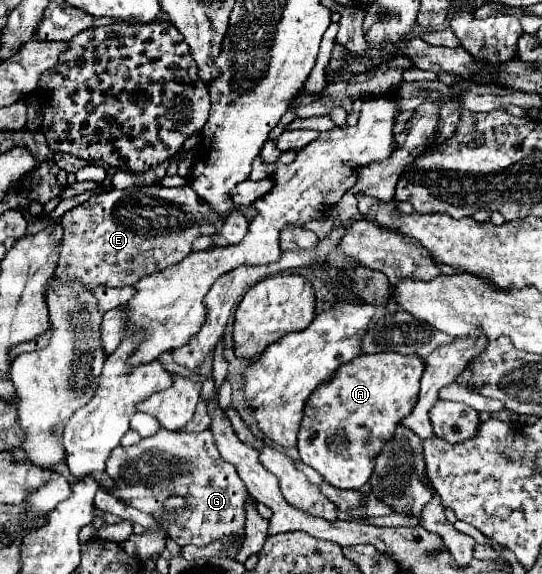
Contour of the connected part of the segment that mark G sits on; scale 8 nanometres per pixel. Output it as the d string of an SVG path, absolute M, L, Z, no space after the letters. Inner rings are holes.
M160 428L154 436L142 438L134 446L118 446L106 462L106 472L116 482L116 492L112 494L160 520L178 546L208 546L218 540L230 550L240 550L250 494L234 466L222 460L210 430L168 432ZM172 496L182 496L186 506L166 512L164 502Z

